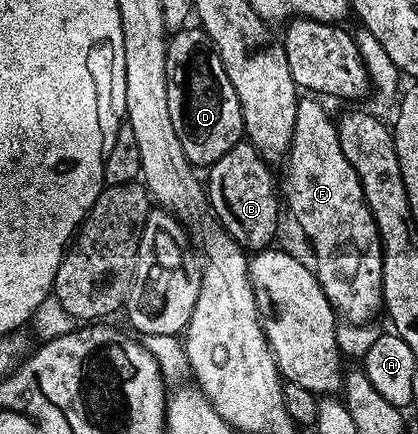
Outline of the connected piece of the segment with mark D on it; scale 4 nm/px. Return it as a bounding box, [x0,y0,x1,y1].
[166,26,244,166]

